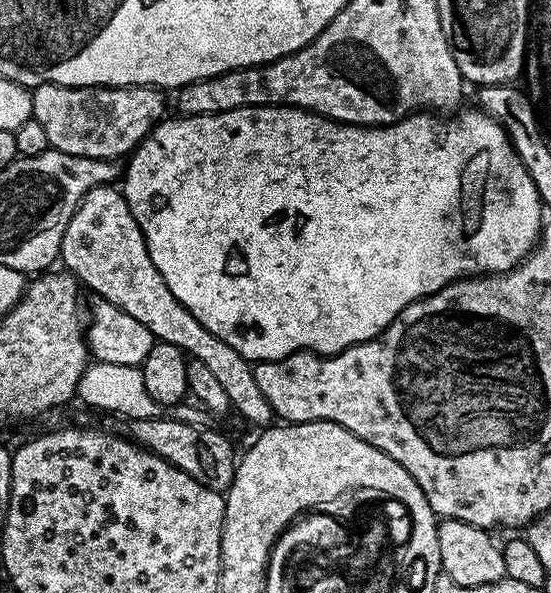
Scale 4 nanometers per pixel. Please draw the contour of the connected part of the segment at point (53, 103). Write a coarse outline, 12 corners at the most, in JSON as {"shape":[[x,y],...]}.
{"shape":[[150,85],[31,90],[66,155],[123,158],[159,125]]}

